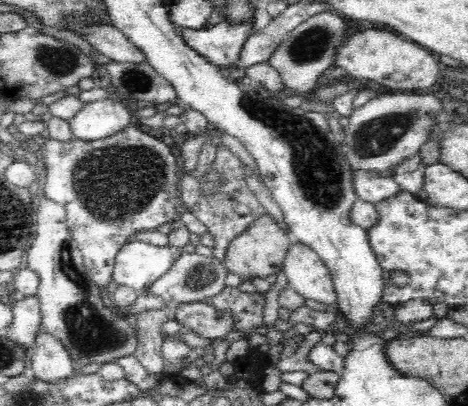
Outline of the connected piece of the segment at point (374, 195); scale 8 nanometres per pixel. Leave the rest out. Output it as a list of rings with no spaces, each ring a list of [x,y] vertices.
[[[374,169],[352,170],[352,190],[356,199],[373,204],[400,191],[400,187],[389,176],[381,176]]]

